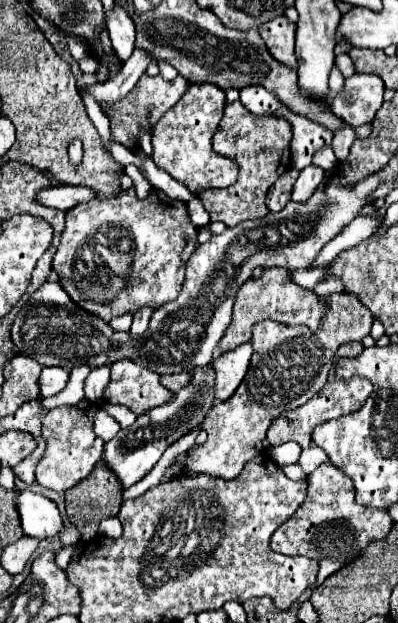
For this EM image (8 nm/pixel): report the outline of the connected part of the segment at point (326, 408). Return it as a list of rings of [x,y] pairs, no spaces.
[[[330,375],[324,389],[320,393],[316,393],[308,403],[304,403],[298,409],[284,411],[284,413],[280,413],[280,417],[276,417],[276,421],[272,421],[272,425],[268,429],[270,445],[282,445],[288,441],[296,441],[302,449],[308,449],[312,443],[312,429],[316,425],[330,421],[330,419],[336,419],[336,417],[342,417],[346,413],[358,411],[364,405],[364,401],[368,399],[368,393],[372,393],[372,391],[373,385],[370,385],[370,381],[367,379],[353,377],[349,383],[342,383],[342,381],[336,381],[334,375]]]

